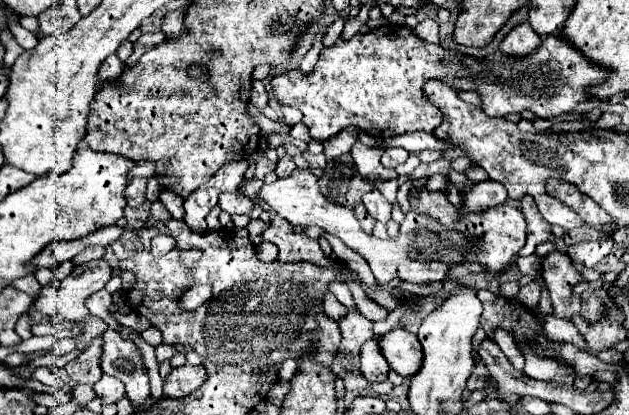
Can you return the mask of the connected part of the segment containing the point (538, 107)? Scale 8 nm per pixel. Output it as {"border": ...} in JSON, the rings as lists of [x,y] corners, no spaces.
{"border":[[[381,25],[371,29],[369,33],[353,35],[351,39],[337,37],[335,45],[325,47],[319,53],[319,61],[315,69],[307,75],[301,69],[291,69],[281,75],[273,75],[271,79],[271,93],[275,95],[279,105],[287,105],[299,109],[303,113],[303,123],[309,127],[311,137],[315,141],[327,141],[341,133],[345,127],[353,125],[367,135],[377,139],[389,139],[395,135],[403,135],[409,131],[435,131],[441,121],[443,113],[435,111],[435,107],[423,99],[423,87],[427,81],[437,79],[451,87],[453,91],[475,91],[481,99],[481,109],[489,117],[505,117],[509,113],[531,111],[535,117],[551,119],[551,111],[573,111],[579,103],[589,101],[589,87],[603,83],[609,77],[611,69],[603,65],[595,65],[589,61],[573,43],[569,43],[561,35],[549,35],[541,41],[541,45],[525,55],[525,57],[507,57],[501,51],[493,53],[489,59],[477,59],[469,55],[459,55],[441,45],[427,43],[419,39],[409,27],[405,25]]]}

